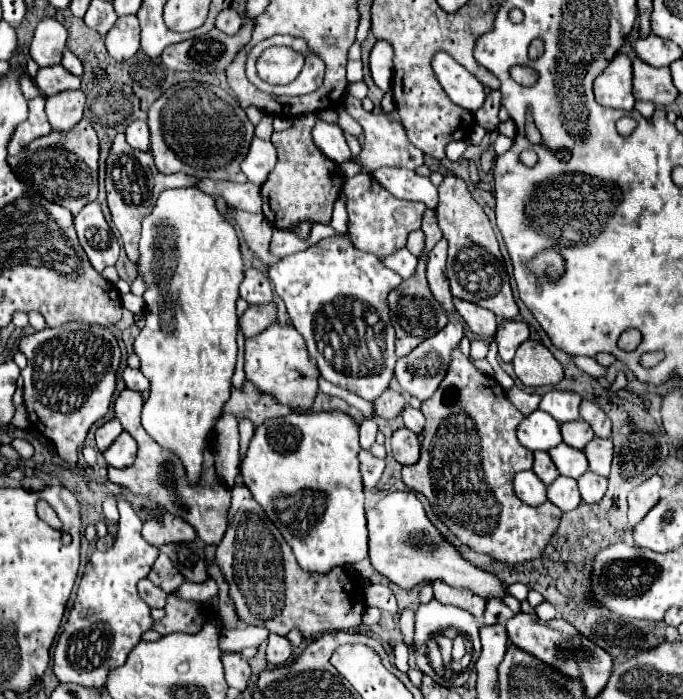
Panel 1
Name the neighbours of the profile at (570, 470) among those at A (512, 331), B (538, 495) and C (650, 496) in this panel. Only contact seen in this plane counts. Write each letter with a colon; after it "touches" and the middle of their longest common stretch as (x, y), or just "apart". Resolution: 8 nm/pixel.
A: apart
B: apart
C: apart

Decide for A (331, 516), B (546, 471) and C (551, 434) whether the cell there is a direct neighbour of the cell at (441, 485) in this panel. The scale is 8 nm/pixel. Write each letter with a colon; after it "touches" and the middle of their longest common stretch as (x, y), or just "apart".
A: apart
B: touches (533, 460)
C: touches (519, 439)

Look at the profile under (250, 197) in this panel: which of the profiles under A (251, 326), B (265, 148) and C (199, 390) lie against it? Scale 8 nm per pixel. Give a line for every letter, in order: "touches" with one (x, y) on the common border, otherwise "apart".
A: apart
B: touches (253, 183)
C: touches (204, 191)

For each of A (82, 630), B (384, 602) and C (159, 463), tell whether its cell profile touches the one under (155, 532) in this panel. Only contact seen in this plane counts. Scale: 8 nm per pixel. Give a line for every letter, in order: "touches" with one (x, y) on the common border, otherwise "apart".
A: touches (146, 537)
B: apart
C: touches (182, 519)

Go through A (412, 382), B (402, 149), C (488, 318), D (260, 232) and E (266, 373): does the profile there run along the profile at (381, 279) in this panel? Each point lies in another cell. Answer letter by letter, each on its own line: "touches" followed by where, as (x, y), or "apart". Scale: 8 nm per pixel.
A: touches (394, 367)
B: apart
C: apart
D: touches (274, 264)
E: touches (302, 337)

